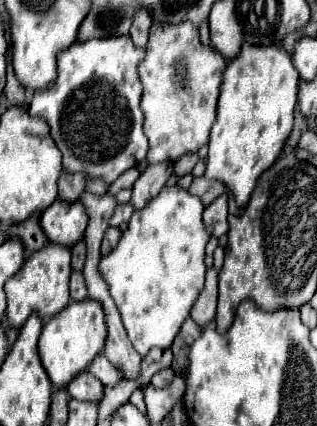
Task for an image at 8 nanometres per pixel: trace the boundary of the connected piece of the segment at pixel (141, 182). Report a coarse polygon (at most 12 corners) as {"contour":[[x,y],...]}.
{"contour":[[150,164],[132,188],[130,204],[144,208],[162,190],[172,164]]}

